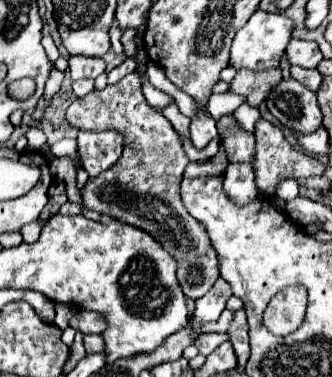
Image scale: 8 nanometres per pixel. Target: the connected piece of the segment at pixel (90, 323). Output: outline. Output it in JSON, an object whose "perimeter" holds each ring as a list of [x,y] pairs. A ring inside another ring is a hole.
{"perimeter":[[[80,310],[78,316],[70,318],[70,328],[78,330],[82,334],[100,334],[106,328],[106,320],[96,312]]]}

